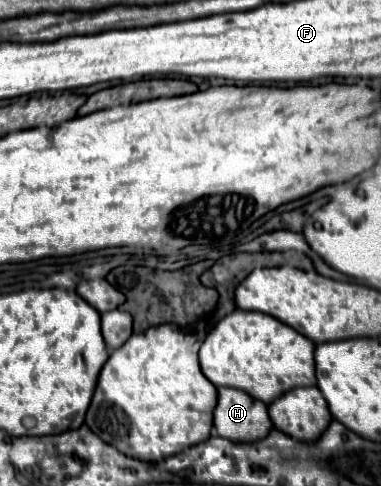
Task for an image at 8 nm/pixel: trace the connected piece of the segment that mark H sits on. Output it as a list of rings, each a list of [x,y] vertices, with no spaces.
[[[217,387],[213,427],[225,439],[261,439],[273,427],[267,405],[249,393],[233,387]]]

